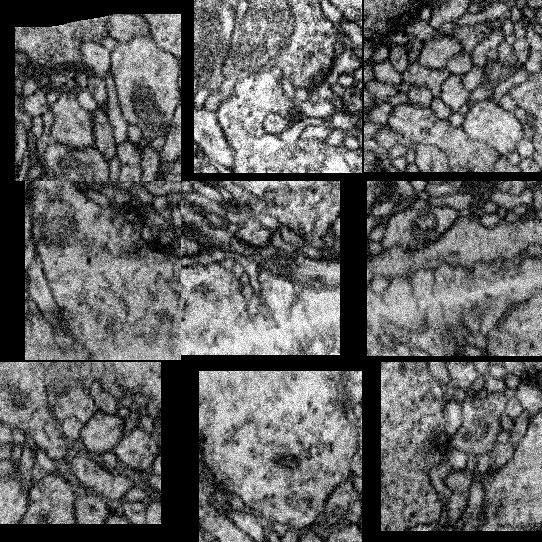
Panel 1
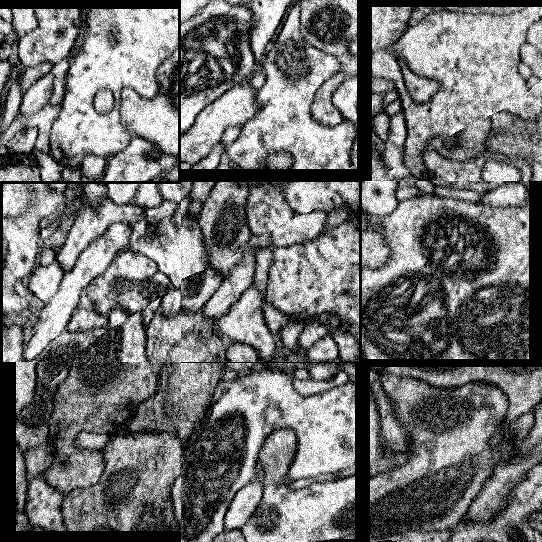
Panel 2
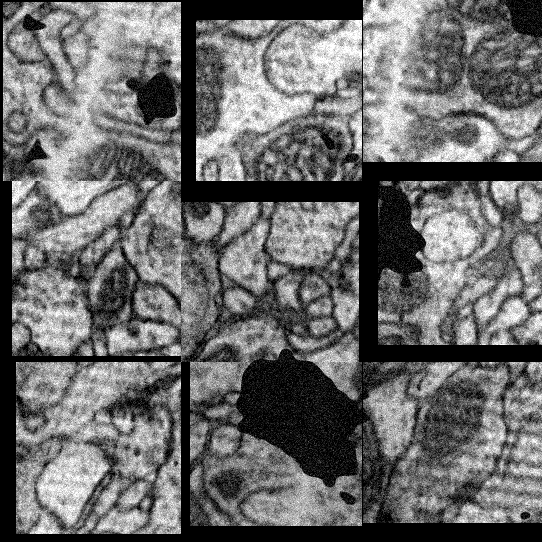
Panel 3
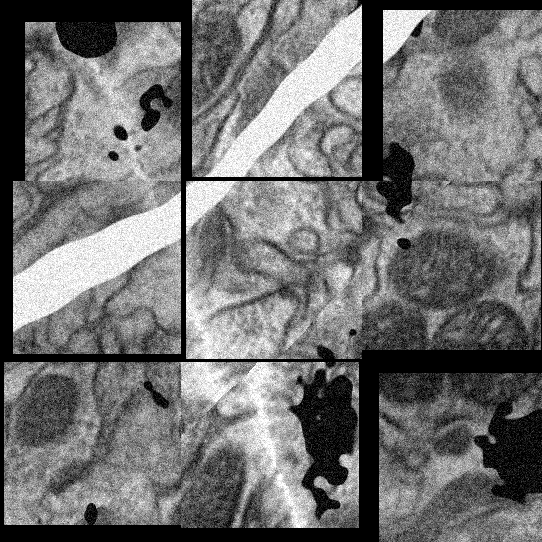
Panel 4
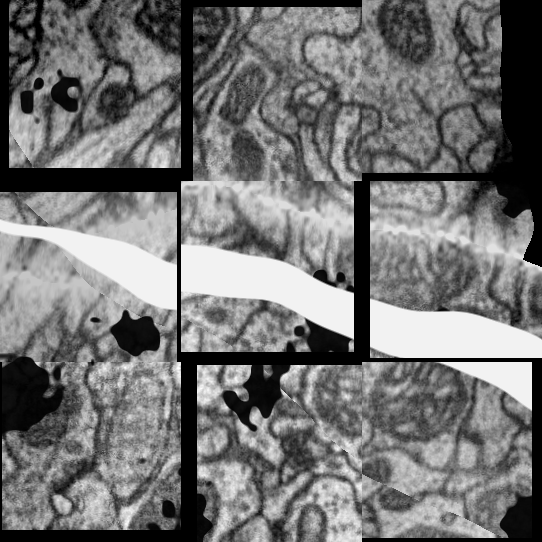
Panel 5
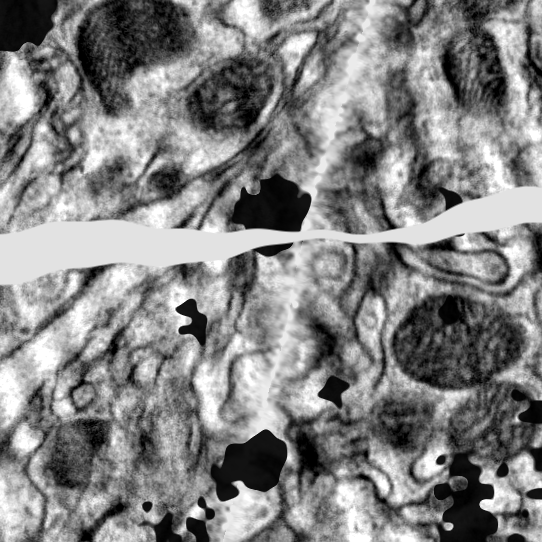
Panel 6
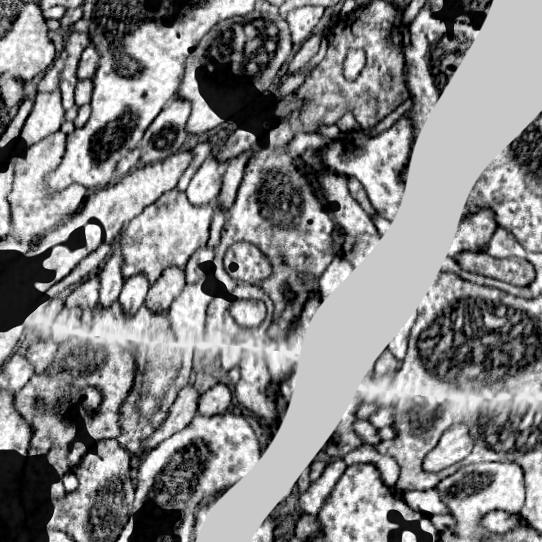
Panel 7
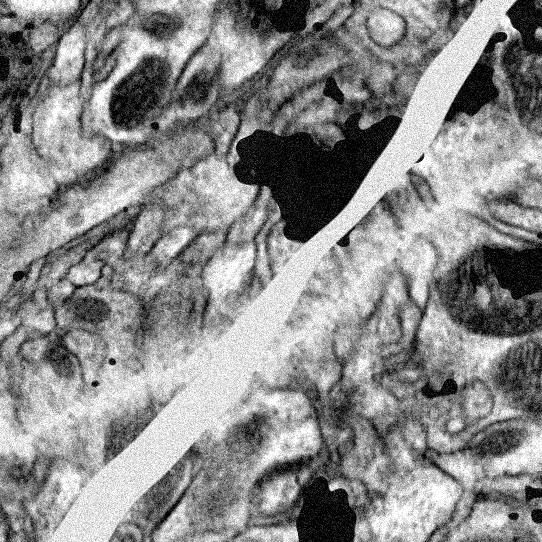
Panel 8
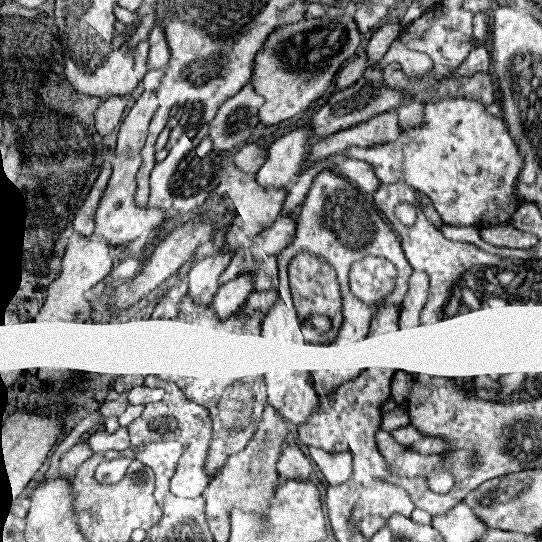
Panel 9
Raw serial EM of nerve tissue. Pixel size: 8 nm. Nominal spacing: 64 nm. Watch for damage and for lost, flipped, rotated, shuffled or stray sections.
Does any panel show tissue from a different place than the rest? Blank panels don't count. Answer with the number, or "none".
1

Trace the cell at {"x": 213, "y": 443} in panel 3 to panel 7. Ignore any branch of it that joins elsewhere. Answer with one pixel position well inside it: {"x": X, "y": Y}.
{"x": 308, "y": 51}

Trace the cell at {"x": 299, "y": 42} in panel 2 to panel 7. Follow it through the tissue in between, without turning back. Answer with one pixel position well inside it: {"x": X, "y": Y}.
{"x": 277, "y": 211}

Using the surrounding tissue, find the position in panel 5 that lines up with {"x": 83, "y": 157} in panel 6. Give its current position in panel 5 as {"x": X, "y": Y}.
{"x": 43, "y": 58}

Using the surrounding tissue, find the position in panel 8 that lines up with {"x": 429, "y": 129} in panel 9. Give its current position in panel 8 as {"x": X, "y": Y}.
{"x": 401, "y": 91}

